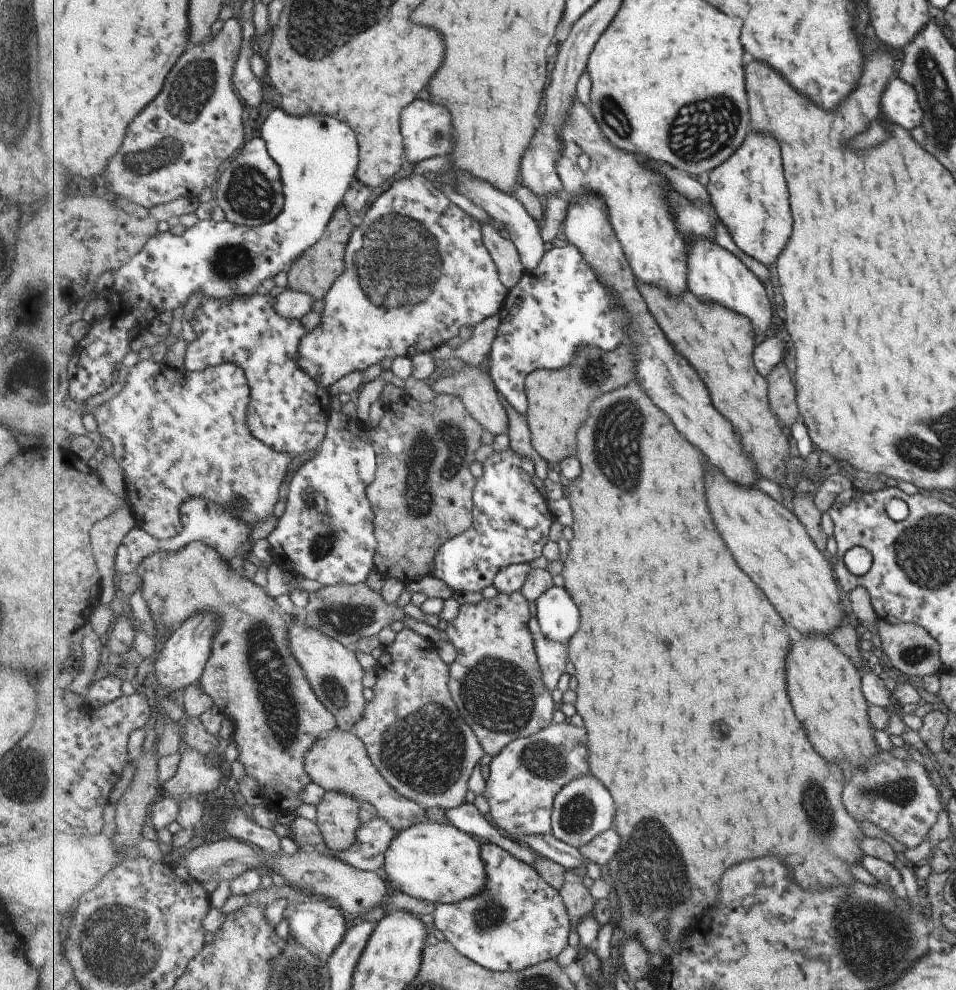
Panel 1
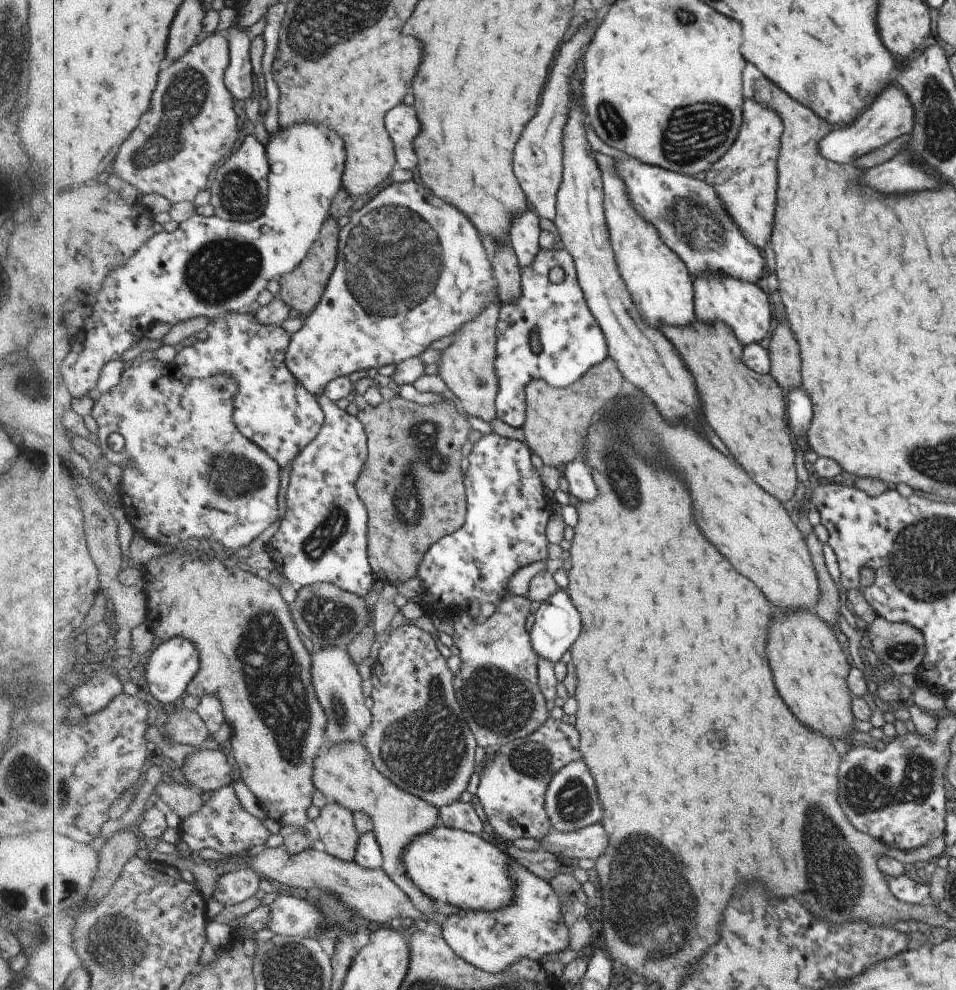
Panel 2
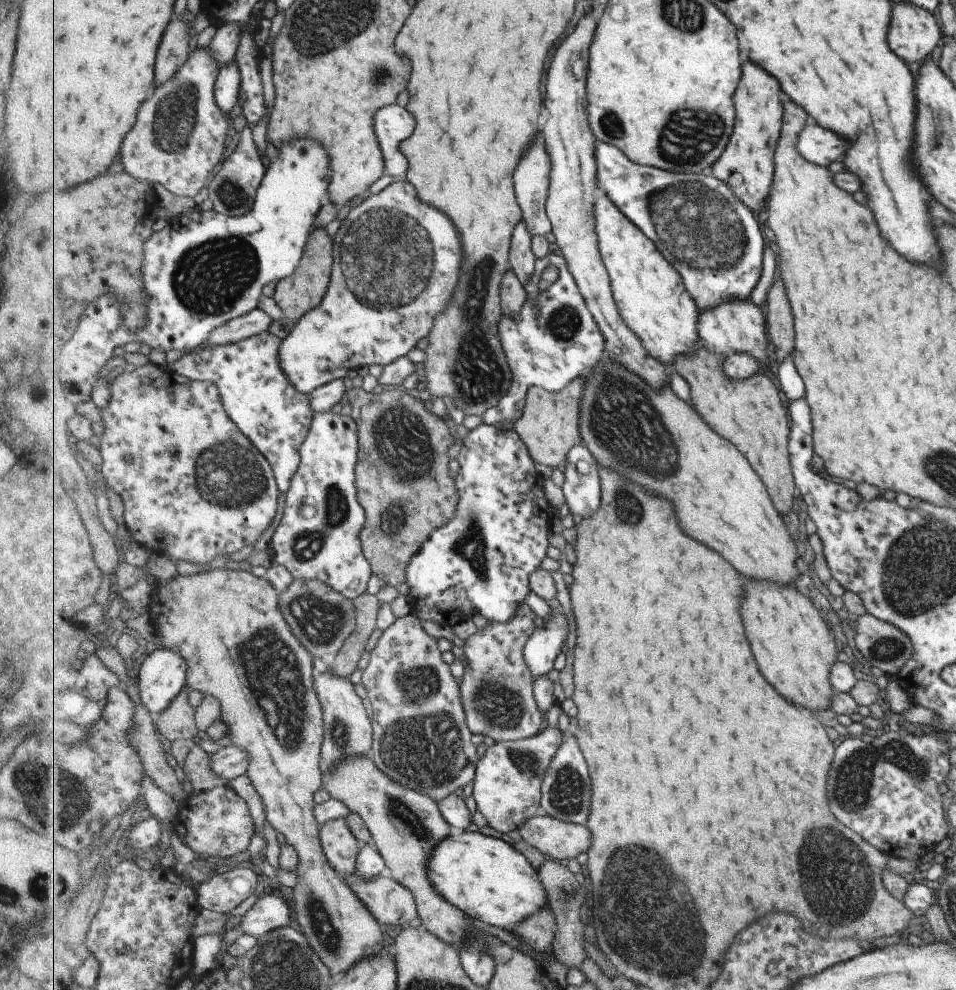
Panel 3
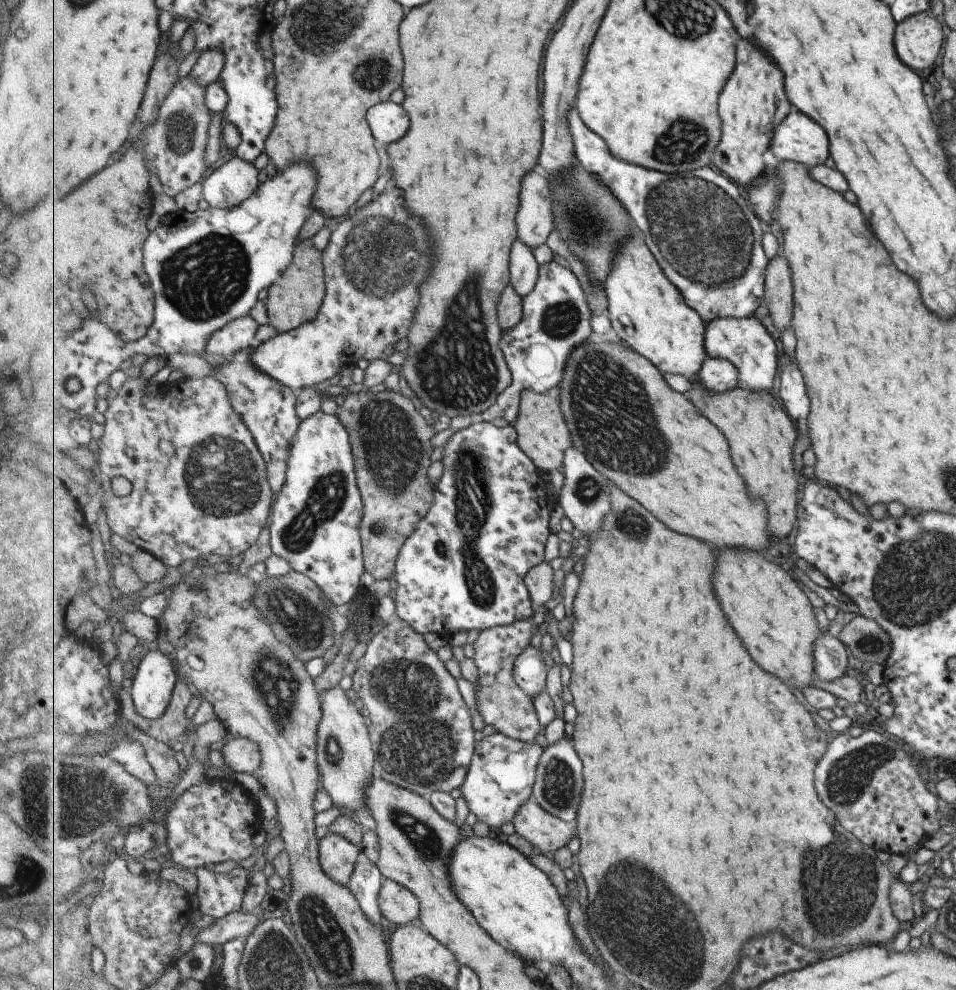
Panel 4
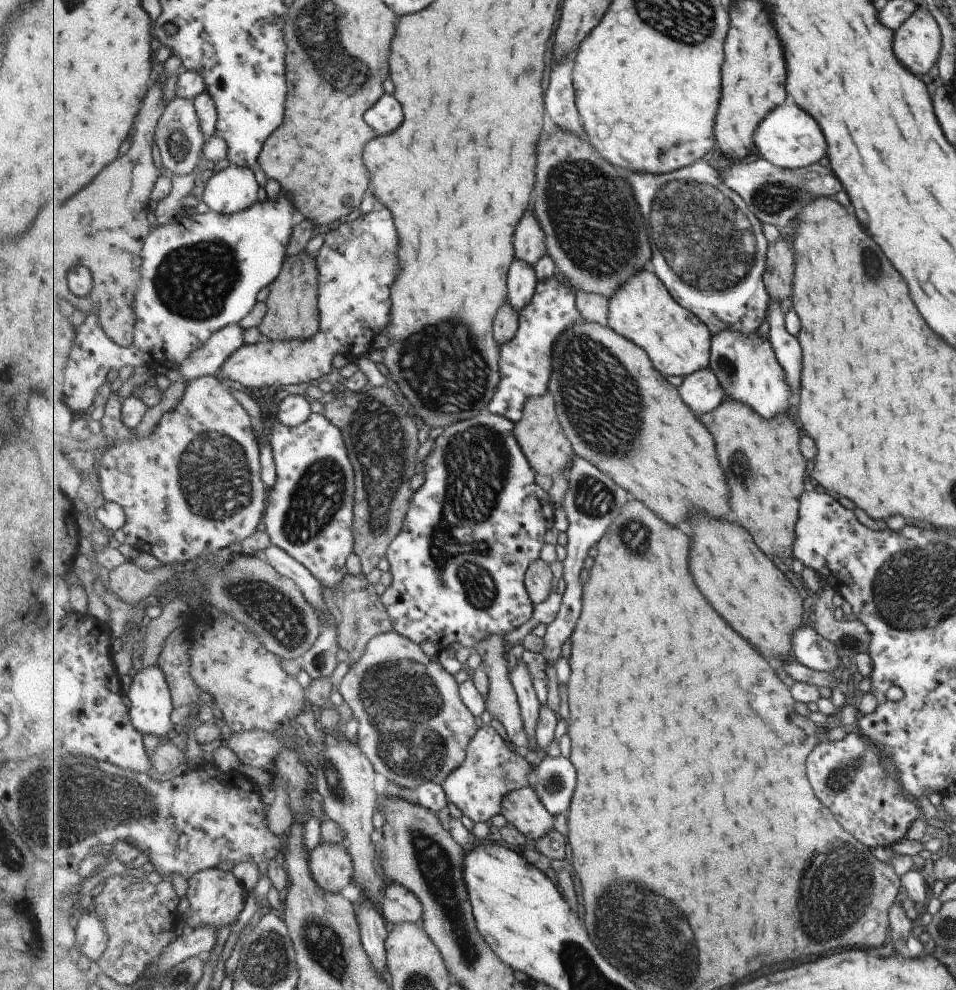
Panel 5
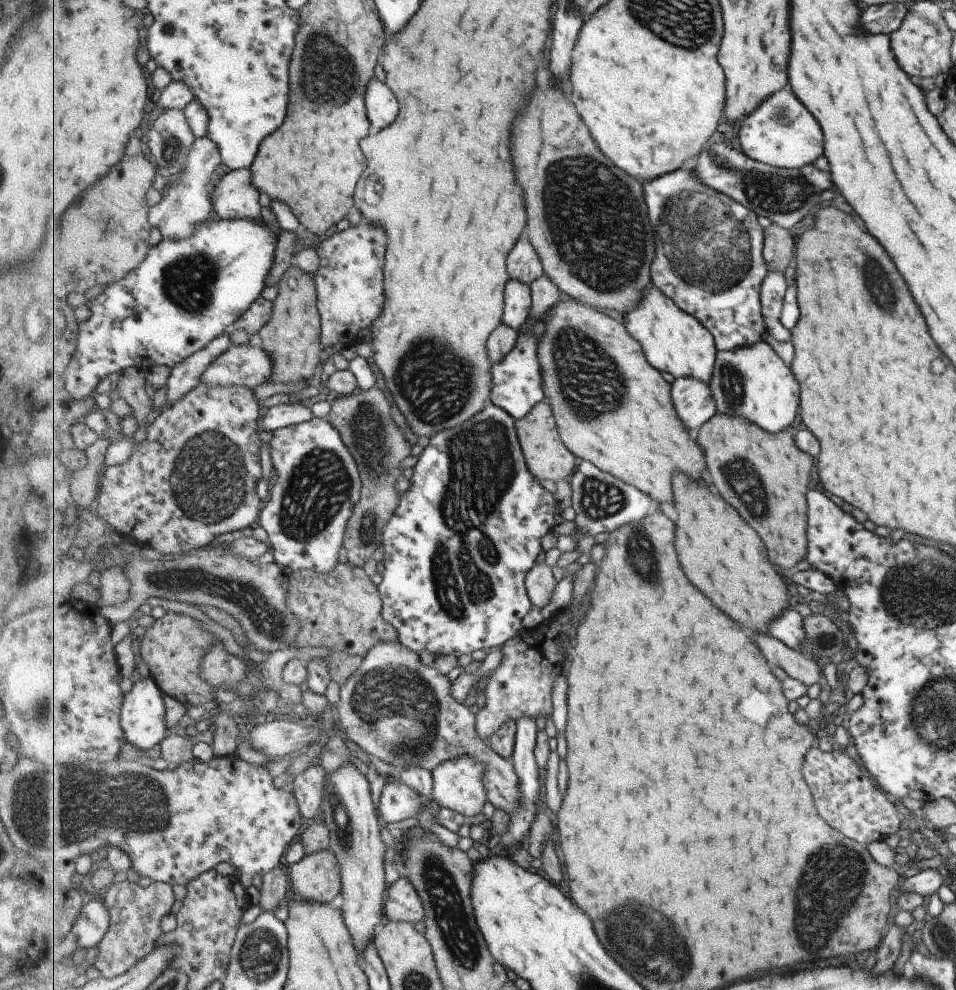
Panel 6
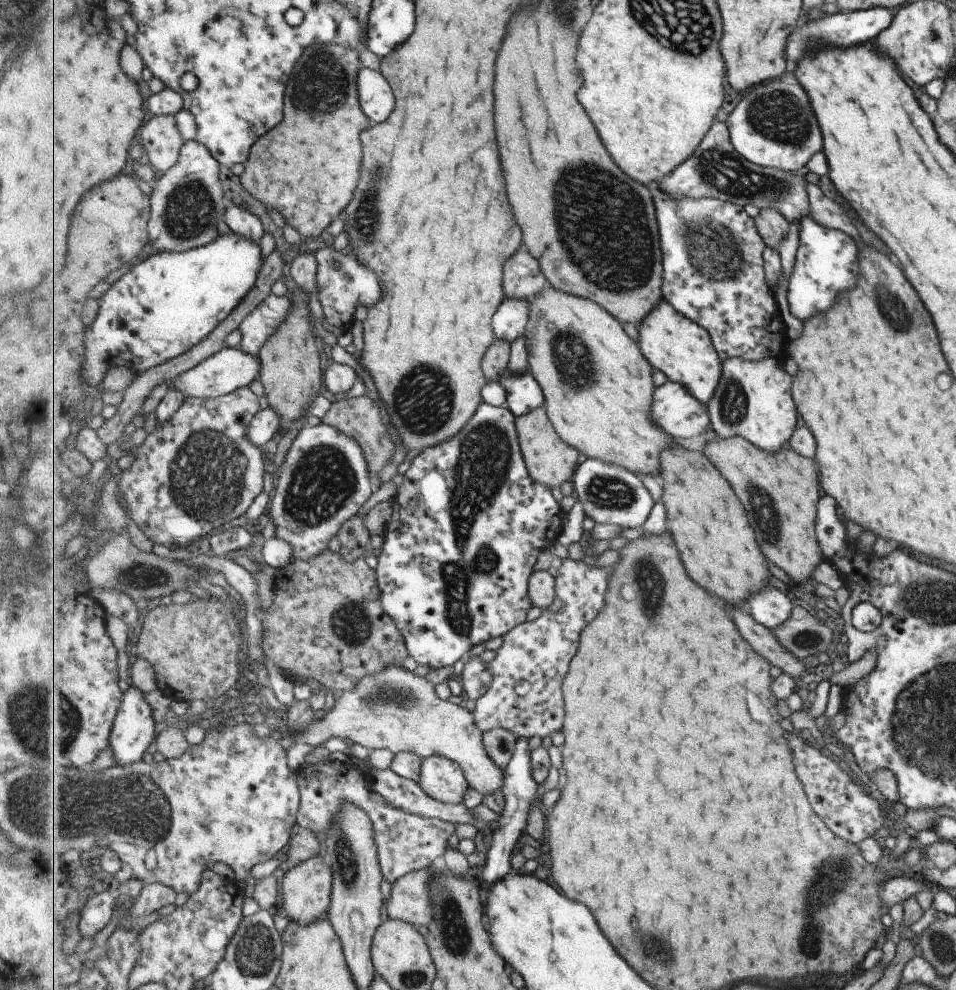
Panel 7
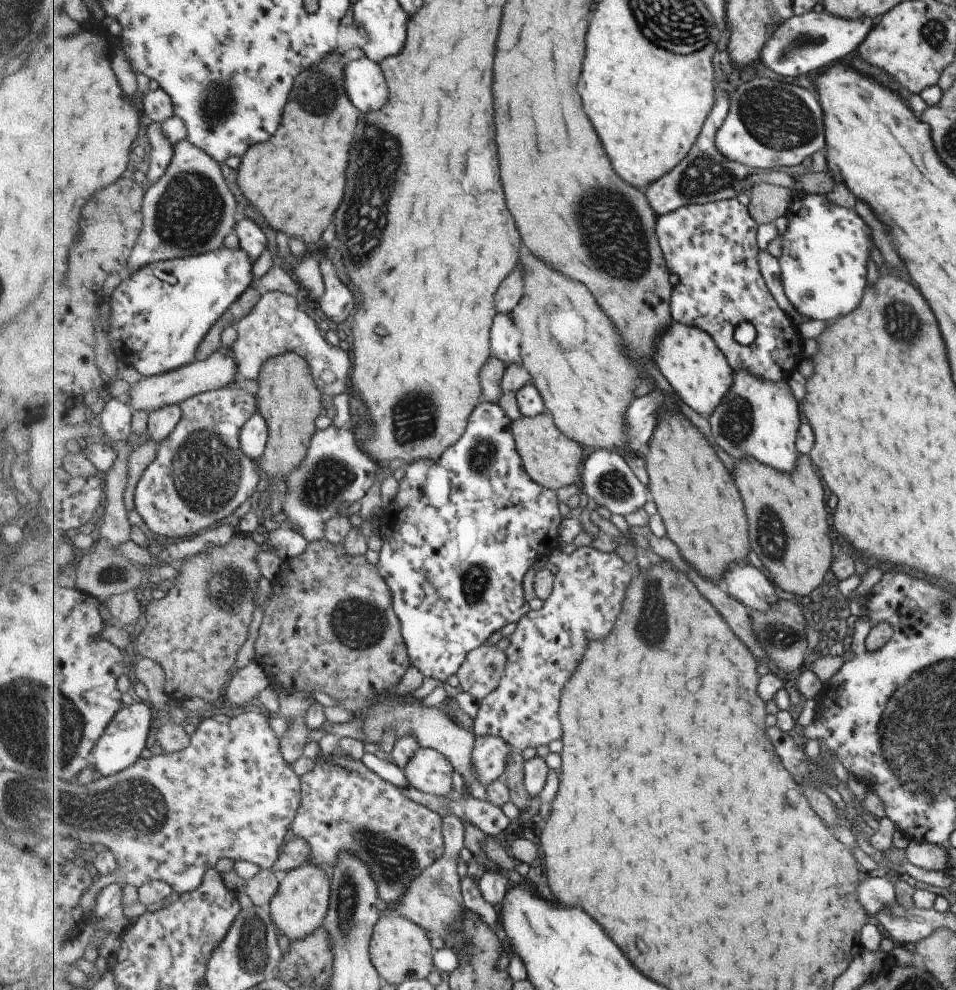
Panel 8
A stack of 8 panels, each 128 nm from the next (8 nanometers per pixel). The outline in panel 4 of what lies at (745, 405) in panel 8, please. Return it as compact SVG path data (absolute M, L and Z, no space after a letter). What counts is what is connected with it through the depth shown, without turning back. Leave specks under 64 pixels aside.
M755 316L735 318L717 318L706 324L706 349L713 358L725 358L735 362L741 376L741 387L746 387L753 392L771 392L777 374L779 374L779 344L777 340L767 332L765 323Z

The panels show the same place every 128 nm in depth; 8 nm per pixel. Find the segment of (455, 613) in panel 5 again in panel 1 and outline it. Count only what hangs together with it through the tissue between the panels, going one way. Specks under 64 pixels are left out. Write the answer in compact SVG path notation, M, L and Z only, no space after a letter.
M510 446L507 450L502 452L494 452L487 458L482 464L483 475L478 478L478 485L474 490L474 525L465 533L460 534L459 538L452 538L451 542L443 543L443 550L439 550L439 558L435 558L435 577L439 577L447 586L453 586L453 590L457 595L463 594L463 592L481 592L483 588L487 586L493 586L493 580L497 578L497 572L513 566L513 564L527 564L527 562L533 562L537 558L543 556L543 548L549 542L549 528L553 526L553 516L543 516L543 514L551 514L549 506L545 496L537 490L537 486L533 484L533 478L535 478L535 462L531 458L523 458L521 454L517 454Z

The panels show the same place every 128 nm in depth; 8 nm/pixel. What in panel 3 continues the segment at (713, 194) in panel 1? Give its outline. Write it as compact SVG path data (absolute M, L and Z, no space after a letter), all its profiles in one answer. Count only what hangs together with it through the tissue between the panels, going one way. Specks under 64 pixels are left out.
M747 62L743 68L743 78L739 90L735 92L735 108L739 110L738 121L731 142L713 170L715 178L727 182L734 190L735 196L754 213L763 218L767 210L763 207L765 200L770 199L770 192L775 178L775 155L782 136L785 118L785 106L781 98L781 84L765 68L755 62Z

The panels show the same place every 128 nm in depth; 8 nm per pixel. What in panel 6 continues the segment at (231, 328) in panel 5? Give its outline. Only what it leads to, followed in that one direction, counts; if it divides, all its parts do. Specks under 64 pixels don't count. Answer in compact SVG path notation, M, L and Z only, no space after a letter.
M230 330L217 336L203 350L192 354L186 361L181 362L171 370L167 381L166 402L174 405L185 394L197 388L203 383L205 370L223 354L229 350L233 343L229 338Z

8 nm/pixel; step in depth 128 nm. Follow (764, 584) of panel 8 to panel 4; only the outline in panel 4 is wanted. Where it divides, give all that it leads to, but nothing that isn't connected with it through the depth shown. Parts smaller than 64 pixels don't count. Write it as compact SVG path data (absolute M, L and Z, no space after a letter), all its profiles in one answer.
M831 632L825 633L813 642L813 672L821 680L831 682L851 672L847 666L847 652L844 644Z

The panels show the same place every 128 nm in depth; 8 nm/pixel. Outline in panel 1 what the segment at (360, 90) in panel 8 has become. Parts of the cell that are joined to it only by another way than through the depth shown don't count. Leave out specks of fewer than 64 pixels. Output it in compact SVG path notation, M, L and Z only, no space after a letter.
M427 100L413 102L403 110L402 132L406 139L406 158L413 164L451 150L449 110Z

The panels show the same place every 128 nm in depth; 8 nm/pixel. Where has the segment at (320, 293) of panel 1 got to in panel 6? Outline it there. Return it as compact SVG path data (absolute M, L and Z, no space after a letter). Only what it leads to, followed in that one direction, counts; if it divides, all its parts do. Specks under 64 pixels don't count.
M296 264L291 265L277 285L279 293L273 300L275 303L273 316L257 335L257 342L265 352L269 352L275 364L271 376L272 383L304 382L307 378L315 376L319 362L323 362L321 316L317 310L318 286L315 275L303 272Z

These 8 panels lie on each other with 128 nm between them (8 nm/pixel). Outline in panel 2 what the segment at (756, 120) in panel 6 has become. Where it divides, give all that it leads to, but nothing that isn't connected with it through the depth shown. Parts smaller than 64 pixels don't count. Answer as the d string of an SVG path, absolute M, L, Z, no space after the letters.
M889 86L863 114L859 114L859 122L845 128L835 128L827 134L827 138L821 138L819 150L823 150L823 158L831 158L831 162L853 162L857 156L871 152L901 134L907 134L911 130L911 114L913 112L905 94L897 86Z

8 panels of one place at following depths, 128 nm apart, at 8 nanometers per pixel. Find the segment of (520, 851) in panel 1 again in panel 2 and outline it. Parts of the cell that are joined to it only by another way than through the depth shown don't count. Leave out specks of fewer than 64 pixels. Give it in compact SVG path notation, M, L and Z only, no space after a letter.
M457 801L455 804L439 808L440 819L447 827L466 830L473 834L483 834L483 822L471 803Z

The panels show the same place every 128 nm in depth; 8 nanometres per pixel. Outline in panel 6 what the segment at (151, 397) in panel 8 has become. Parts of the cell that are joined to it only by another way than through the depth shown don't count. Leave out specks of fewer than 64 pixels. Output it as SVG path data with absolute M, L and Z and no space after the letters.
M251 342L244 345L232 345L232 347L217 358L203 374L204 384L219 384L219 386L240 386L254 390L264 382L271 382L275 364L269 352L265 352L259 342Z

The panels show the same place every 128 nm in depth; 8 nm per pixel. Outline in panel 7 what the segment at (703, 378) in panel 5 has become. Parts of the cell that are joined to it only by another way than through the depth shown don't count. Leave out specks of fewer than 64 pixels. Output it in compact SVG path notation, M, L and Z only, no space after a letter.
M667 380L655 390L651 414L661 430L667 430L675 438L701 436L711 428L707 404L693 396L681 382Z

